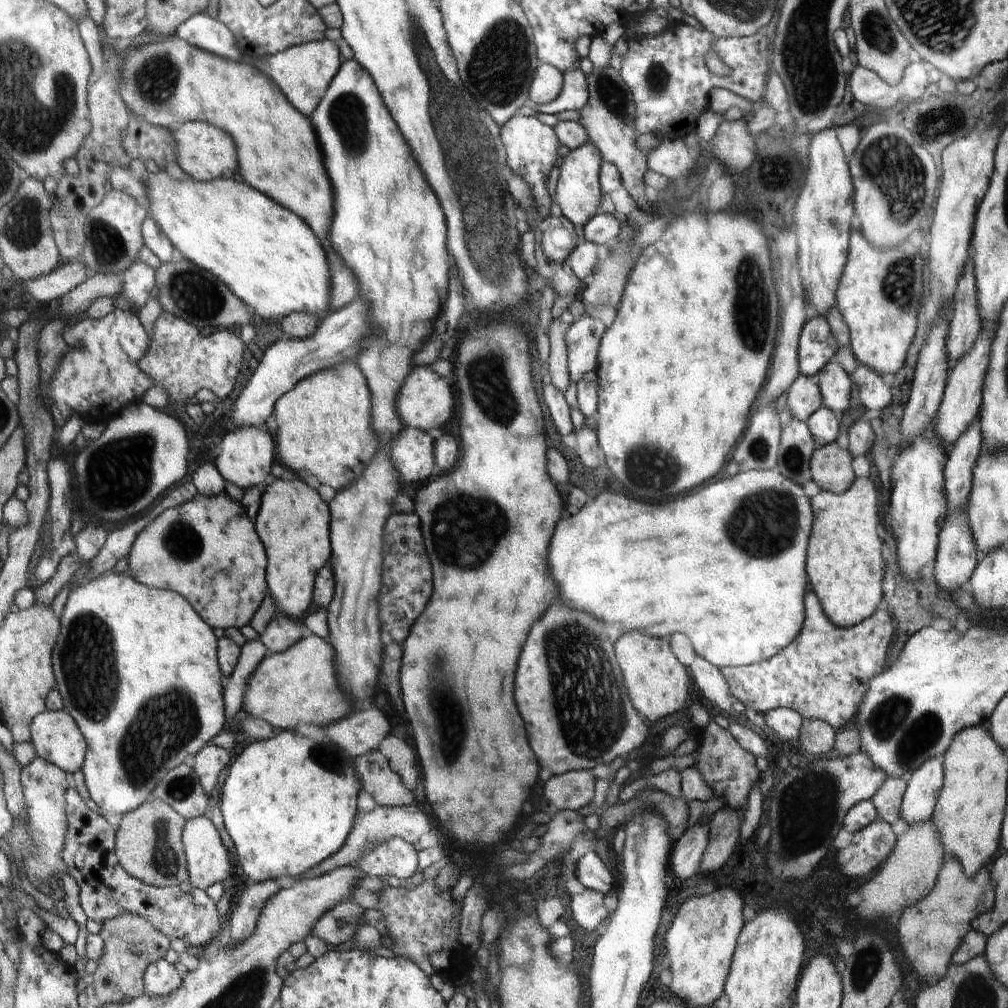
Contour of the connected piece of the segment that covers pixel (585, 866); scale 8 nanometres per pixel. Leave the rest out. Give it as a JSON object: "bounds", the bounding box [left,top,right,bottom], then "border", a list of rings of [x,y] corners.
{"bounds":[575,851,612,895],"border":[[[595,851],[588,852],[577,860],[575,877],[587,889],[601,892],[603,895],[612,888],[612,875],[607,867],[607,861]]]}

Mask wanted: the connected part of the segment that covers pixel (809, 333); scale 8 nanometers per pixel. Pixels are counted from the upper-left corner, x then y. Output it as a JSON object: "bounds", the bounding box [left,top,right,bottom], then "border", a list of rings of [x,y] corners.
{"bounds":[797,317,837,378],"border":[[[824,317],[806,319],[799,334],[797,357],[799,374],[814,378],[826,363],[834,359],[837,342]]]}

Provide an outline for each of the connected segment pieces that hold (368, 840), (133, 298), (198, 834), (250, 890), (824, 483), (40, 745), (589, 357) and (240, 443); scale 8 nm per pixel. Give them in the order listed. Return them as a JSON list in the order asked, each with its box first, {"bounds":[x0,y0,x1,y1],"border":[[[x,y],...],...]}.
[{"bounds":[296,804,434,880],"border":[[[377,804],[370,812],[360,813],[360,816],[356,818],[355,828],[352,829],[351,836],[348,837],[347,844],[340,850],[340,854],[336,853],[334,857],[325,858],[315,868],[308,868],[306,872],[299,874],[296,880],[316,878],[327,874],[330,870],[338,868],[338,866],[358,864],[377,846],[380,846],[382,843],[387,843],[396,837],[400,837],[402,840],[412,844],[418,842],[422,835],[434,831],[431,829],[428,816],[420,809],[414,806],[387,807],[386,805]]]},{"bounds":[120,260,155,314],"border":[[[140,260],[134,261],[128,270],[120,274],[122,295],[131,302],[134,314],[150,298],[154,288],[155,270]]]},{"bounds":[182,816,230,890],"border":[[[207,816],[188,819],[182,839],[187,851],[189,881],[206,890],[214,882],[228,878],[230,861],[220,834]]]},{"bounds":[224,879,279,951],"border":[[[274,879],[260,882],[256,886],[254,884],[256,882],[246,884],[240,896],[238,896],[237,905],[230,916],[228,916],[230,937],[224,946],[229,951],[237,949],[238,946],[242,945],[243,942],[246,942],[253,935],[262,907],[279,889]]]},{"bounds":[810,443,854,494],"border":[[[842,443],[816,447],[810,459],[811,475],[822,491],[844,494],[854,484],[852,453]]]},{"bounds":[31,711,87,775],"border":[[[49,711],[37,714],[31,722],[31,743],[36,754],[48,762],[55,763],[69,775],[83,768],[86,760],[87,739],[84,738],[78,723],[68,711]]]},{"bounds":[567,316,607,384],"border":[[[588,316],[577,318],[567,327],[567,367],[570,384],[577,384],[586,374],[598,369],[599,345],[607,325]]]},{"bounds":[213,427,274,491],"border":[[[244,427],[226,432],[220,440],[220,454],[213,460],[223,481],[228,481],[245,491],[266,480],[274,462],[274,442],[272,438],[256,427]]]}]

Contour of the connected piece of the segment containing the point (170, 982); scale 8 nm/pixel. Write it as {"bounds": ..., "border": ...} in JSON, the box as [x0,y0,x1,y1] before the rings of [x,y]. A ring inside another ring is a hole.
{"bounds":[144,959,182,998],"border":[[[157,959],[145,970],[144,992],[156,998],[171,995],[180,985],[182,979],[176,967],[168,964],[166,959]]]}

